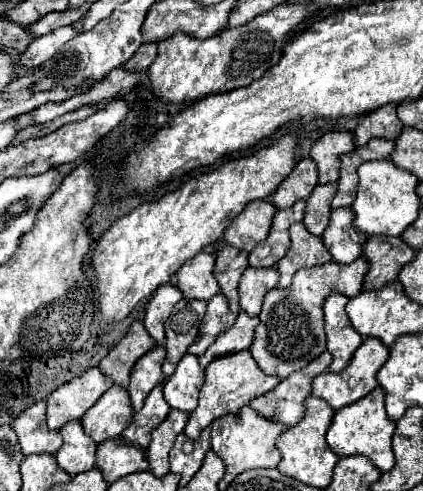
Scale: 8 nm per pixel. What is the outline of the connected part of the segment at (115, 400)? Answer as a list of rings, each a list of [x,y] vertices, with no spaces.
[[[114,384],[110,390],[106,390],[100,400],[82,416],[84,432],[96,442],[104,442],[110,438],[118,438],[122,430],[132,420],[132,404],[128,398],[128,392]]]

